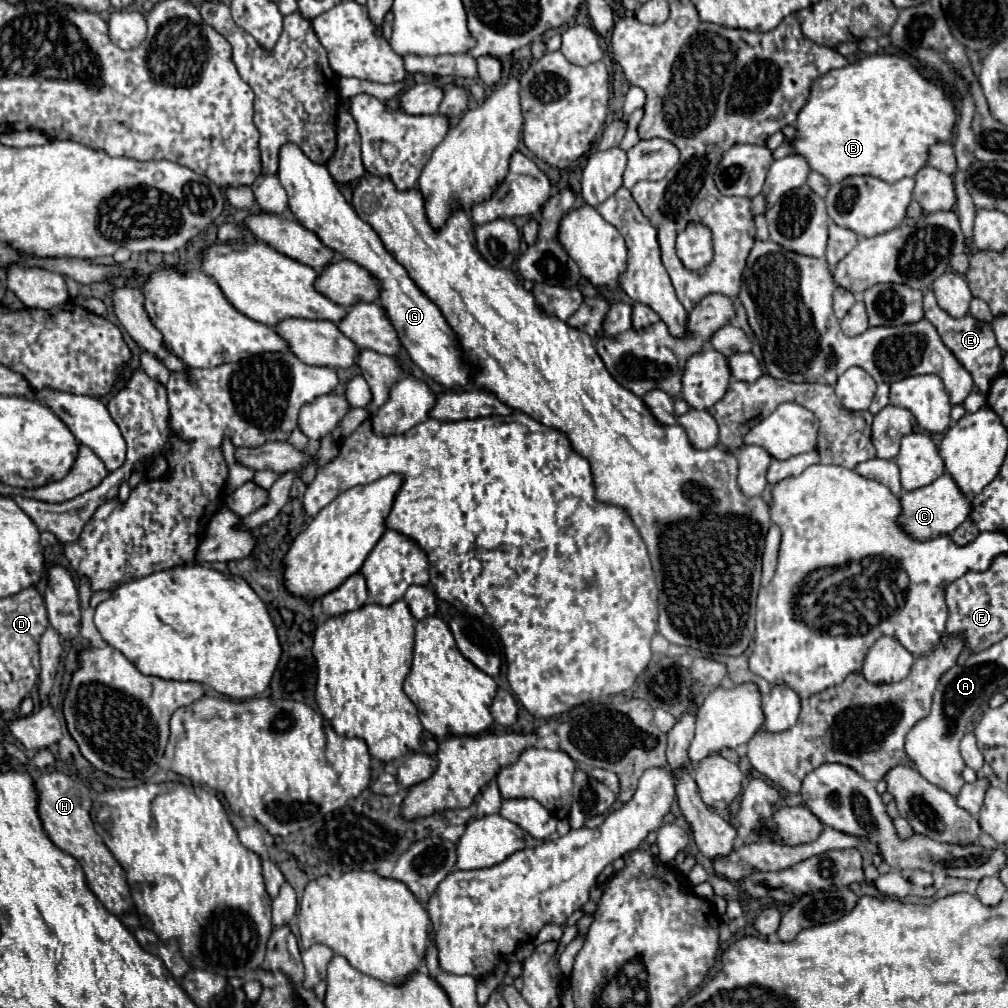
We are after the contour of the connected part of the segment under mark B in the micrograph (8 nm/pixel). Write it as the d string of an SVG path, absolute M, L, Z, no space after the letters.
M872 54L814 80L810 96L794 122L796 138L792 148L806 158L810 170L822 174L830 184L838 184L846 176L876 176L884 182L898 182L904 176L914 176L926 164L928 146L950 142L954 122L952 100L936 84L922 78L906 58Z

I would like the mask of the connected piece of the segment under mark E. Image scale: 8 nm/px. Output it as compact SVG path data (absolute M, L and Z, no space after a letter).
M932 290L924 294L924 318L936 326L936 330L938 330L942 342L946 344L946 348L974 376L974 384L978 386L978 390L982 394L988 394L988 388L990 388L992 380L1000 374L1000 364L1002 364L1002 350L996 344L996 336L992 332L992 324L990 322L982 322L982 320L974 320L974 316L962 316L962 318L948 316L936 304L936 298L934 298Z

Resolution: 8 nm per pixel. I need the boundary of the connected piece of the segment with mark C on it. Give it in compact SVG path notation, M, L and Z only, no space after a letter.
M948 472L924 488L904 492L900 496L900 502L902 502L902 514L900 514L898 522L902 524L902 528L910 536L914 536L918 540L928 540L928 538L936 538L942 534L952 534L972 512L970 500L960 492L958 484L954 482L954 478Z

